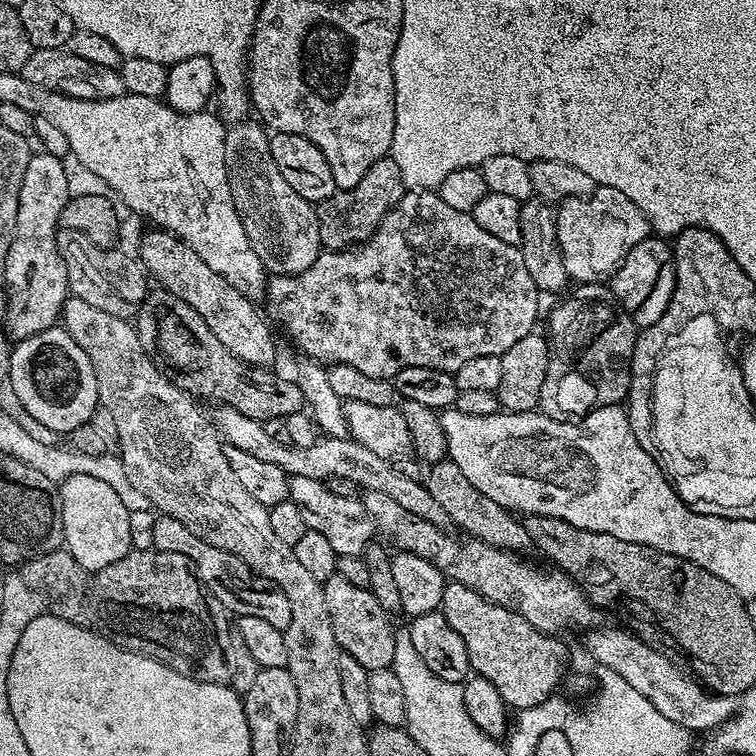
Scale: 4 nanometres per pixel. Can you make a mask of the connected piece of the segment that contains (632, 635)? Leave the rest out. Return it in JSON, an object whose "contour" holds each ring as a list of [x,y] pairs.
{"contour":[[[597,627],[589,631],[584,640],[584,648],[592,655],[592,660],[600,668],[614,670],[625,682],[630,682],[642,698],[647,698],[663,716],[670,722],[678,722],[689,734],[706,734],[726,722],[736,711],[738,704],[733,697],[718,696],[708,691],[699,680],[693,678],[687,671],[679,672],[661,649],[647,644],[635,632],[627,627],[603,628]]]}

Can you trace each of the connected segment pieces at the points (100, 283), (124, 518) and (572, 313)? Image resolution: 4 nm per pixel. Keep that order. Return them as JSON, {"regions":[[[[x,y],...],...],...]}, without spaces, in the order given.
{"regions":[[[[57,228],[56,241],[58,254],[62,254],[62,262],[66,262],[66,278],[71,295],[82,298],[82,302],[90,302],[90,306],[98,306],[98,310],[106,310],[106,314],[132,318],[139,313],[150,291],[150,280],[135,255],[123,256],[120,250],[94,246],[94,242],[78,234],[78,230],[69,228]]],[[[74,474],[59,481],[62,502],[62,526],[64,527],[64,548],[91,574],[118,562],[126,553],[133,551],[130,542],[130,512],[128,507],[114,494],[111,486],[106,486],[102,478],[90,478],[90,474]]],[[[581,283],[569,300],[562,299],[547,314],[548,365],[546,382],[542,382],[539,411],[554,420],[579,418],[607,404],[620,404],[628,399],[628,387],[632,377],[632,355],[638,335],[638,327],[630,314],[613,299],[612,289],[607,283]]]]}

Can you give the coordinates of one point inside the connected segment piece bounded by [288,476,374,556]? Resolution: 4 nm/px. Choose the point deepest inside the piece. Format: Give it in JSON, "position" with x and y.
{"position":[344,522]}

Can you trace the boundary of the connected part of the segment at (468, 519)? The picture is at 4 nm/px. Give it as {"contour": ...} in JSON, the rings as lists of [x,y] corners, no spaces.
{"contour":[[[445,458],[431,465],[426,472],[426,483],[434,502],[438,502],[446,510],[449,521],[453,525],[456,523],[465,528],[469,532],[469,537],[493,544],[504,552],[524,554],[527,553],[527,548],[533,547],[532,539],[526,534],[526,526],[521,517],[509,509],[498,506],[494,498],[486,498],[486,494],[482,494],[482,490],[478,490],[478,486],[473,486],[466,479],[466,474],[458,470],[454,461]]]}

